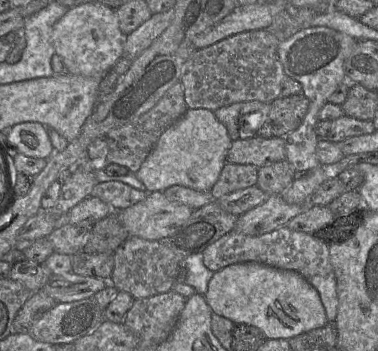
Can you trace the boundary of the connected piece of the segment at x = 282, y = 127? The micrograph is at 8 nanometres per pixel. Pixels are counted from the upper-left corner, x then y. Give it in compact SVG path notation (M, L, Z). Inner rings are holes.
M302 93L277 98L270 104L268 117L259 131L259 136L286 137L300 126L308 108L309 100Z

